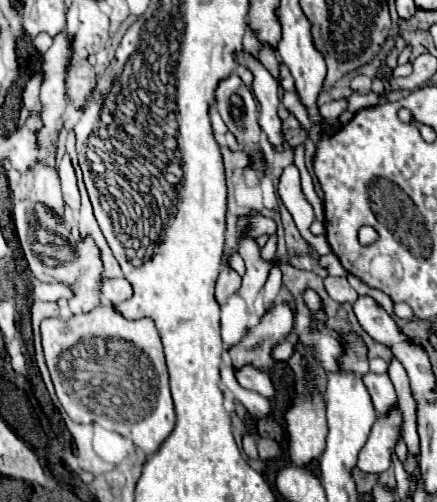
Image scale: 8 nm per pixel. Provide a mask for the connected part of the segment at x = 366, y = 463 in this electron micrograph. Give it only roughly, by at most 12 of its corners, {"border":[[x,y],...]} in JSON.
{"border":[[400,408],[376,418],[360,450],[358,470],[382,474],[398,442]]}

